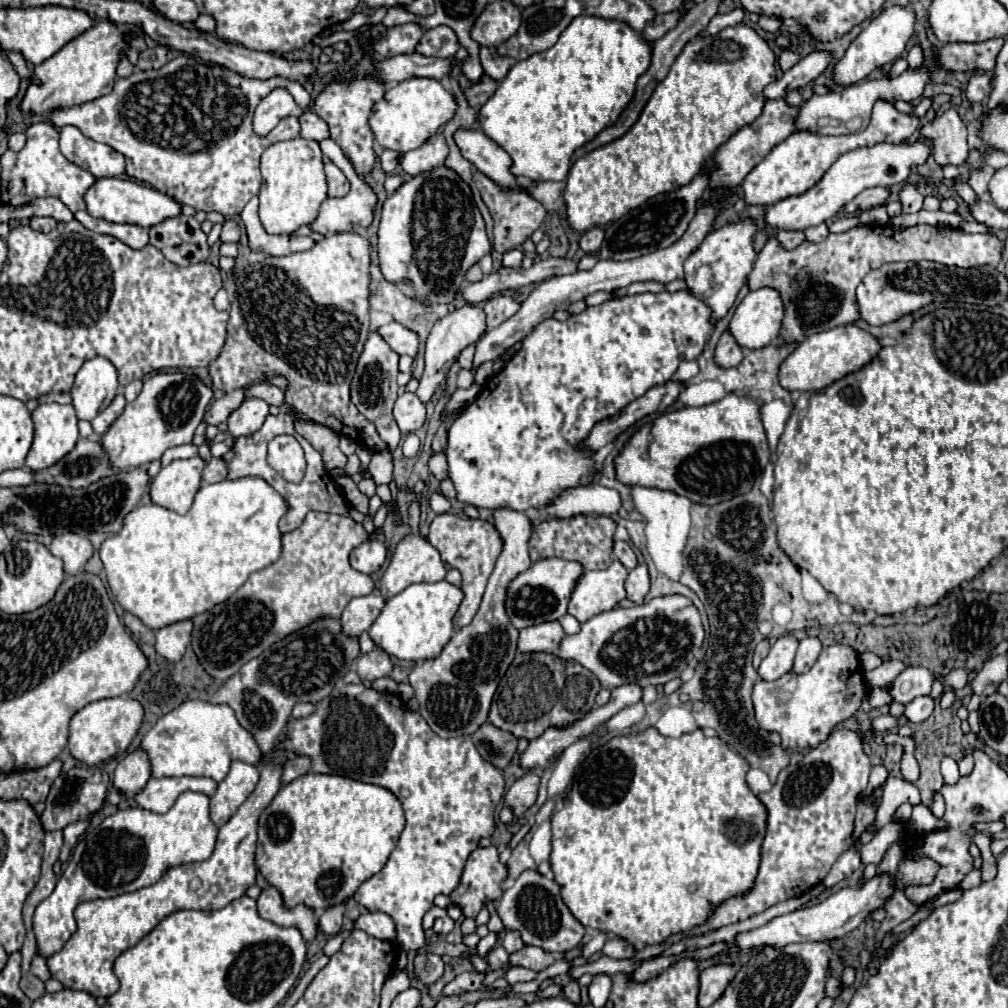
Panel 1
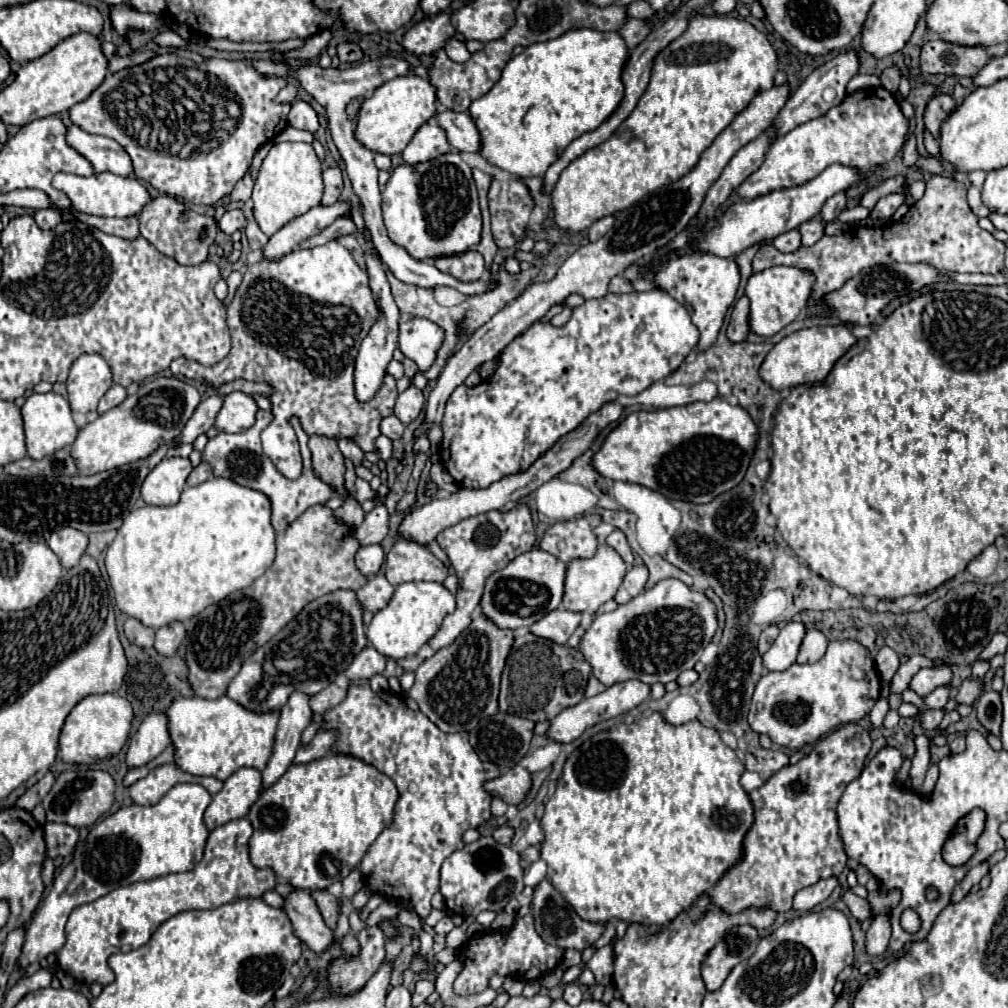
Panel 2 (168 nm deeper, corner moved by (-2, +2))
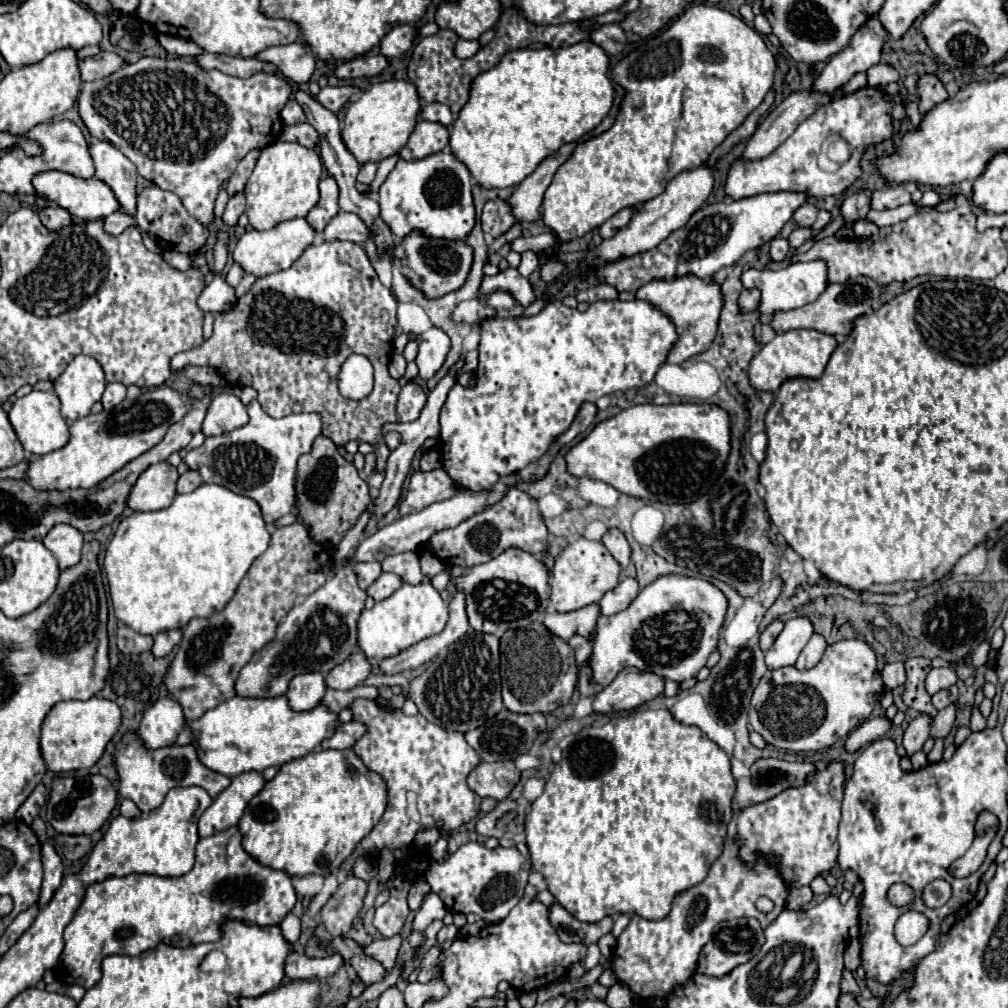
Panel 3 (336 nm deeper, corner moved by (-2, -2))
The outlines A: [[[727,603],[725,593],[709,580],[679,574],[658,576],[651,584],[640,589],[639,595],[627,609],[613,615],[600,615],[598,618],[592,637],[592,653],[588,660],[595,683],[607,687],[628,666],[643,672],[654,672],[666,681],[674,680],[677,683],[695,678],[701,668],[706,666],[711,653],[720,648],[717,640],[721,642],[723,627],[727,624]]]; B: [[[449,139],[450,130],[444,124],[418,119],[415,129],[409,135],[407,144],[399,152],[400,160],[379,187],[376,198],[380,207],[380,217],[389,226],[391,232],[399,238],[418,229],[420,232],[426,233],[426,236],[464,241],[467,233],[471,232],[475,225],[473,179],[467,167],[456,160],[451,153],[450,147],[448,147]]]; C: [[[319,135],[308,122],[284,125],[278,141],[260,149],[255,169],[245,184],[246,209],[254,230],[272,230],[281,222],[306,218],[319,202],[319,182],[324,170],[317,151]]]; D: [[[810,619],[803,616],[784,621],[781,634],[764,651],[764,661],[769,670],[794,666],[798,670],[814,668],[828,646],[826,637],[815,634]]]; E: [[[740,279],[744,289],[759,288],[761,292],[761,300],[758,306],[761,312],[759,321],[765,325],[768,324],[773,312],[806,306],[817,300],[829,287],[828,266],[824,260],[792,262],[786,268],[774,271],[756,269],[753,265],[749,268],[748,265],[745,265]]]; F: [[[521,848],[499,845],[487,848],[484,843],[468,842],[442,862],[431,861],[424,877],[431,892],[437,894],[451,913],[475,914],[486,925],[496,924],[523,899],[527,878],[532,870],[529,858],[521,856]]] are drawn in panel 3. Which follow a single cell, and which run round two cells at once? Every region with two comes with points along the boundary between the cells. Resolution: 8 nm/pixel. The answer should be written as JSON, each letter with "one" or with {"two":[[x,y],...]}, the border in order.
{"A":"one","B":{"two":[[447,147],[443,147],[439,151],[429,153],[419,159],[400,158]]},"C":{"two":[[278,141],[295,141],[305,147],[316,149]]},"D":{"two":[[813,632],[796,657],[795,664]]},"E":"one","F":"one"}

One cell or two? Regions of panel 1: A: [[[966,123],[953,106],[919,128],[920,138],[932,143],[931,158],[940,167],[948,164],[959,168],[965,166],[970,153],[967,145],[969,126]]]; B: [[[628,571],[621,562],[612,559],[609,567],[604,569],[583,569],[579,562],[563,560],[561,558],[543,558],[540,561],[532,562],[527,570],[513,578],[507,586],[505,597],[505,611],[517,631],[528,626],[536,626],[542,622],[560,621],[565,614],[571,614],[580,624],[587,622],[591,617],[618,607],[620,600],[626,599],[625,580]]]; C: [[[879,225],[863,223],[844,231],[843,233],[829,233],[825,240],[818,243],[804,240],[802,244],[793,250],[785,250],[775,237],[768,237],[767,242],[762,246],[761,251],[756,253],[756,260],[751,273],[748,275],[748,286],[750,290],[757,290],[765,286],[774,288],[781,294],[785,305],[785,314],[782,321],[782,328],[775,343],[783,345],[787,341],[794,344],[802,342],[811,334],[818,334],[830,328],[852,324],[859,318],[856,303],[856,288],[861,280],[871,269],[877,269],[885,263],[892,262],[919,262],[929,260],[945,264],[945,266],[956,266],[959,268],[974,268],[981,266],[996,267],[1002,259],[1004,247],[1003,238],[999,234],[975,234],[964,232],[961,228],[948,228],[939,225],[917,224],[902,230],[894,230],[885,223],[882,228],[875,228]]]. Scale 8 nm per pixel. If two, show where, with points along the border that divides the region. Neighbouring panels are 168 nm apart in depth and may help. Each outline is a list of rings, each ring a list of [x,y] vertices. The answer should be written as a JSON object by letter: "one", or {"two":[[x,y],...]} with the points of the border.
{"A":"one","B":{"two":[[584,569],[572,587],[566,613]]},"C":"one"}

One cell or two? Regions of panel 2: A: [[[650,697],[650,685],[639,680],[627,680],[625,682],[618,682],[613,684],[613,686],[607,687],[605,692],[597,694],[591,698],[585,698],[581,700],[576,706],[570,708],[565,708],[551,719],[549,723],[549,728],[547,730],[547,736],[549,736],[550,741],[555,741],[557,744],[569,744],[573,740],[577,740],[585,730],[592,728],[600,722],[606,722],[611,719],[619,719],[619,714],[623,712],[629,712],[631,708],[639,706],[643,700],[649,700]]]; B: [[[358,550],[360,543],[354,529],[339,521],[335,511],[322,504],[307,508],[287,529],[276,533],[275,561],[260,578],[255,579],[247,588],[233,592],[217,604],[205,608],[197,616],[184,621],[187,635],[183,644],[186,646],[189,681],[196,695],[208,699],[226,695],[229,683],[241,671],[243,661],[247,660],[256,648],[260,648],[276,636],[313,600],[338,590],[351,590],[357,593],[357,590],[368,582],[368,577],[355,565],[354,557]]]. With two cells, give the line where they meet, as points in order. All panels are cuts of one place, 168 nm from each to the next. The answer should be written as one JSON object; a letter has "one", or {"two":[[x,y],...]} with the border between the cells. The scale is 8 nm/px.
{"A":"one","B":"one"}

